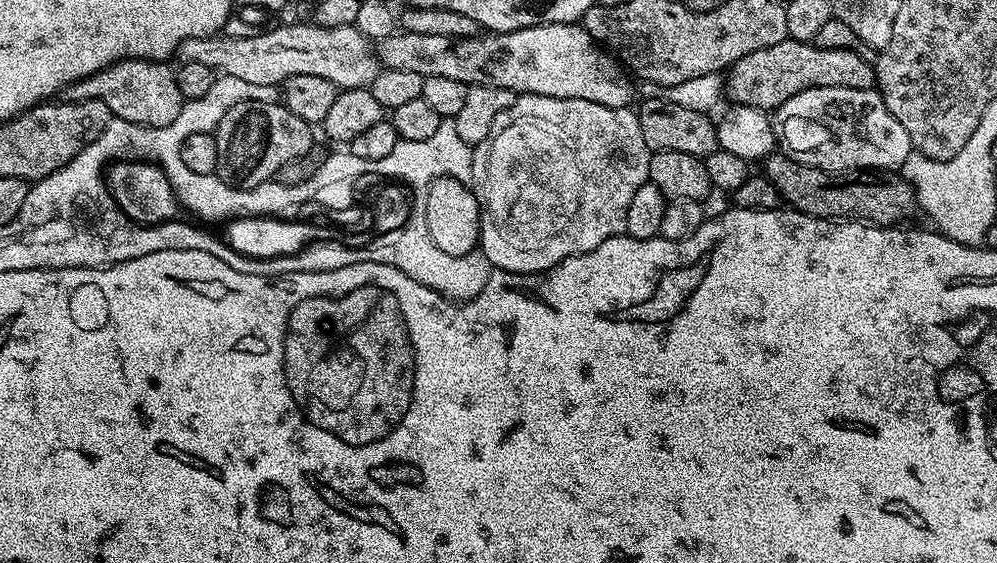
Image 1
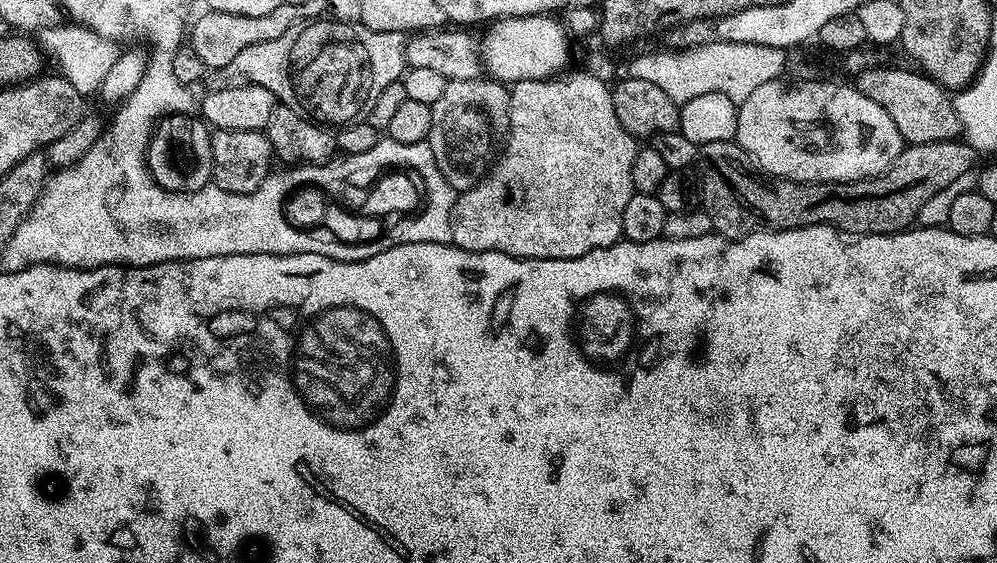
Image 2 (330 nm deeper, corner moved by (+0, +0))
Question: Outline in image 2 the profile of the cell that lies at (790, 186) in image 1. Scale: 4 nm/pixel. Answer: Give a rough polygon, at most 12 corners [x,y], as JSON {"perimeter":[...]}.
{"perimeter":[[960,138],[908,144],[881,176],[799,184],[739,144],[699,145],[702,211],[727,241],[819,224],[917,223],[977,167]]}

